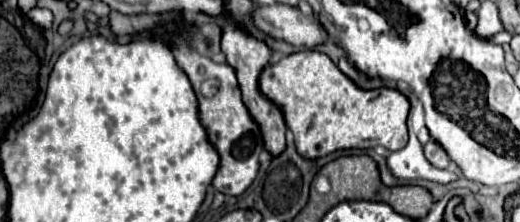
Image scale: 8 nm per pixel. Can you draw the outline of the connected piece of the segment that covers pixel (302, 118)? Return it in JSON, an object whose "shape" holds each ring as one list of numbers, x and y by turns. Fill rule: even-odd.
{"shape":[[305,49,291,53,283,59,279,59,273,65,267,65,259,75,259,91,263,97,273,101,287,123,287,129,295,137,297,153,305,159,319,159,335,151,343,149,373,149,373,147,385,147,389,151,397,151,405,145,407,139,407,113,409,113,409,101,405,95,401,95,395,89,375,89,375,91,361,91,357,85,353,85,351,79,347,79,337,65,325,55,315,49]]}

